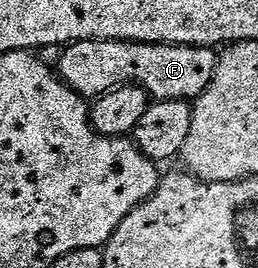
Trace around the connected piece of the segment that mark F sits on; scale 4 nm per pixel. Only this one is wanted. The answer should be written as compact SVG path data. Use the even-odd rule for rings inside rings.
M102 38L72 42L60 54L63 55L59 58L59 66L57 65L59 77L88 100L94 100L113 88L128 84L145 87L152 99L161 102L194 100L202 96L205 88L209 88L219 63L219 54L209 46L167 46L164 42L105 42Z

